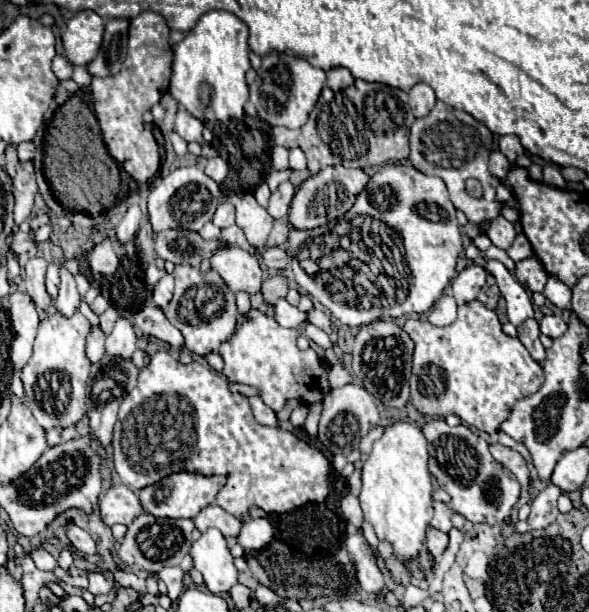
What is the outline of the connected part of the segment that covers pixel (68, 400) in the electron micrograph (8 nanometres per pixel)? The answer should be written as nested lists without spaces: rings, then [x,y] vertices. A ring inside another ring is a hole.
[[[57,311],[47,313],[39,325],[35,337],[33,355],[23,367],[23,387],[37,423],[49,431],[51,427],[71,427],[85,415],[85,397],[89,381],[89,359],[85,357],[85,337],[89,333],[89,321],[77,311],[71,319],[63,319]]]

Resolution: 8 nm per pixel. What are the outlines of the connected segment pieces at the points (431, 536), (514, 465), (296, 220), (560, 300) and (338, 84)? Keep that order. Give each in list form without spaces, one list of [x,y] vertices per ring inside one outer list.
[[[433,527],[427,529],[427,549],[429,549],[429,553],[431,553],[435,559],[439,559],[439,557],[443,555],[443,551],[447,549],[447,545],[449,545],[447,533],[437,531],[437,529],[433,529]]]
[[[499,443],[489,445],[489,451],[491,451],[491,455],[495,457],[497,463],[501,463],[503,467],[507,467],[517,477],[517,481],[523,487],[529,485],[529,465],[527,465],[527,461],[523,459],[523,455],[519,451],[509,449],[509,447],[503,447]]]
[[[343,165],[339,167],[325,167],[315,175],[309,175],[295,191],[291,205],[289,205],[289,225],[295,229],[315,229],[321,225],[327,225],[329,221],[337,219],[339,215],[347,213],[351,205],[355,203],[359,191],[367,185],[369,175],[363,169],[347,169]]]
[[[549,277],[547,285],[545,285],[545,289],[543,289],[543,295],[545,295],[551,303],[555,303],[557,307],[561,307],[561,309],[571,309],[571,307],[569,307],[569,305],[571,305],[571,289],[569,289],[565,283],[561,283],[559,279]]]
[[[337,67],[337,69],[331,69],[329,73],[331,73],[331,75],[329,75],[329,87],[331,87],[333,91],[341,91],[341,89],[345,89],[345,87],[351,85],[351,75],[349,75],[347,69]]]

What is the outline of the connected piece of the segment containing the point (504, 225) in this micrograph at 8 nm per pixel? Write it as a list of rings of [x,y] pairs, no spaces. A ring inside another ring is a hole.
[[[499,215],[499,217],[495,217],[491,221],[491,227],[489,227],[487,235],[493,241],[493,245],[497,245],[499,249],[505,249],[507,251],[507,247],[511,247],[513,239],[517,237],[517,231],[515,231],[513,223],[509,223],[505,217]]]

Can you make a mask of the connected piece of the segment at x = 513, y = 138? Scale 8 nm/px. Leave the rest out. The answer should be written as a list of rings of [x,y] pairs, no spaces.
[[[503,135],[503,137],[499,139],[499,149],[503,151],[503,155],[505,155],[511,163],[515,163],[515,159],[525,153],[525,149],[523,149],[523,145],[519,143],[519,137],[517,137],[517,135]]]

